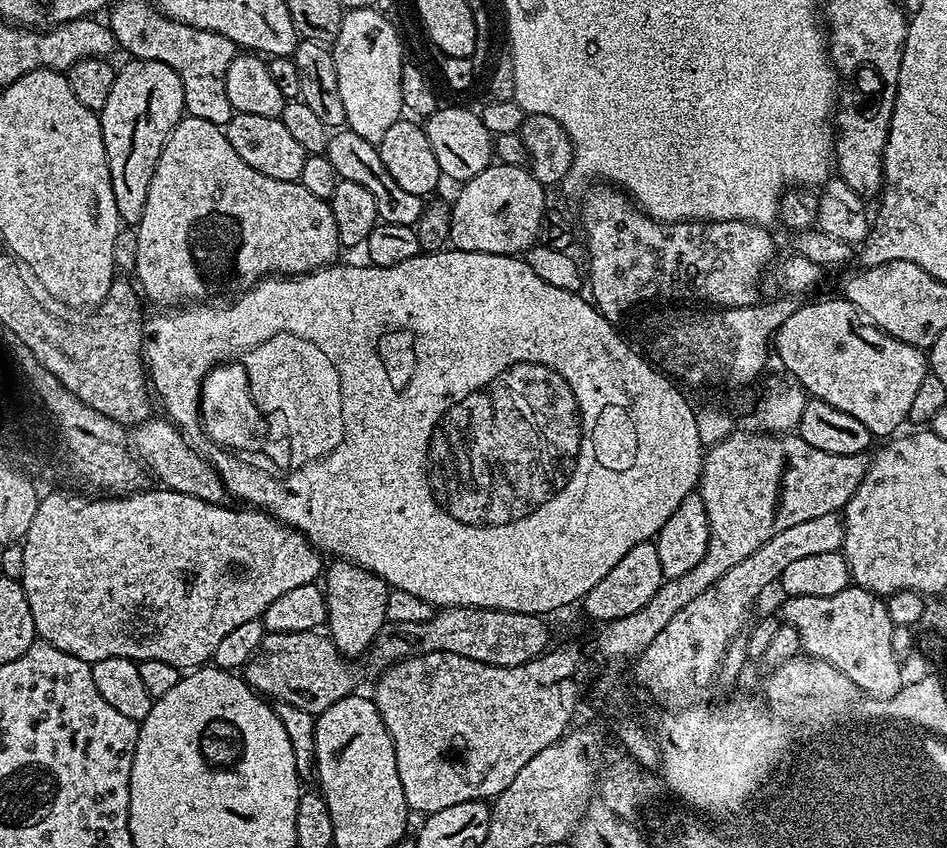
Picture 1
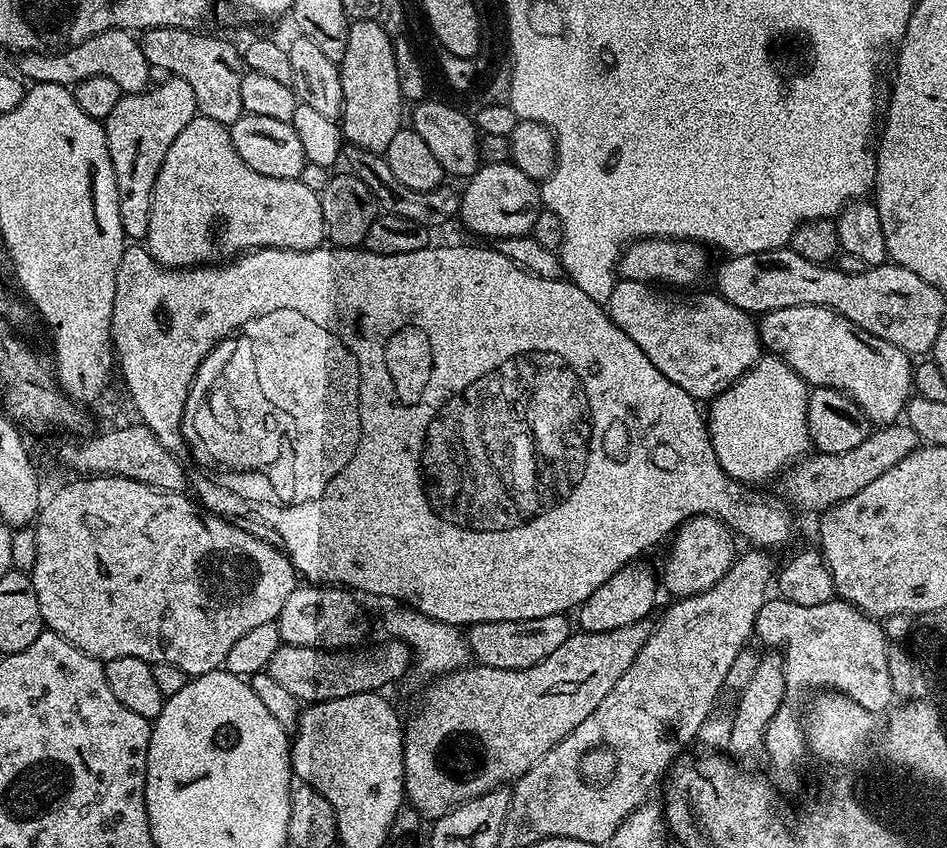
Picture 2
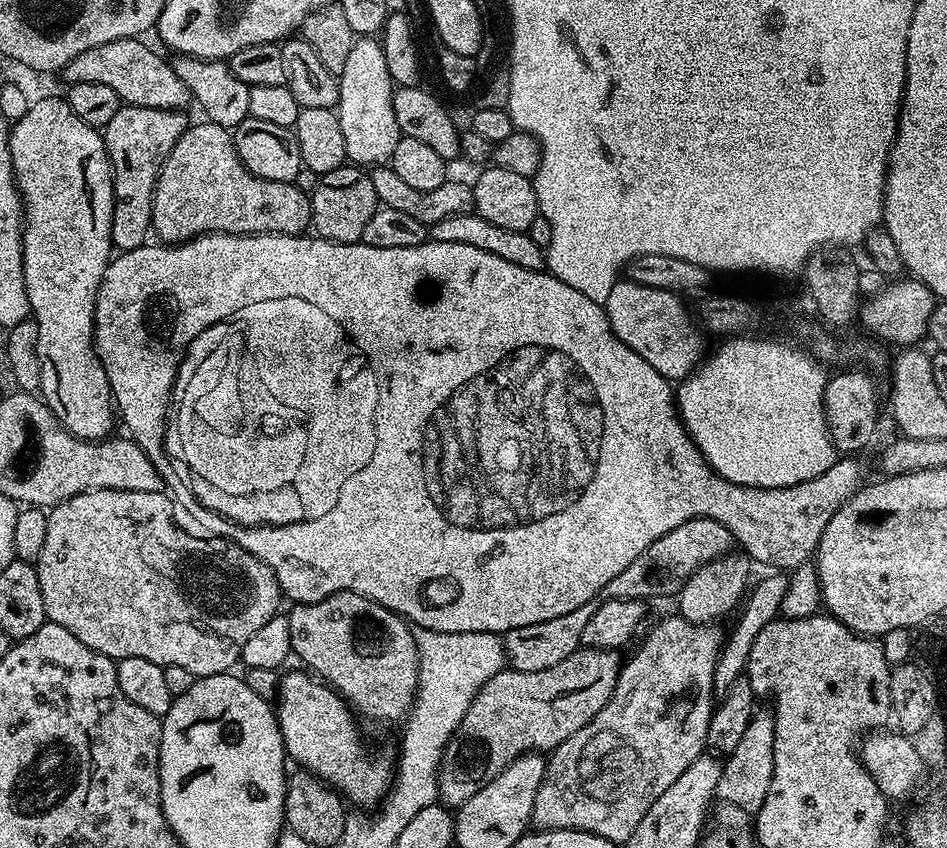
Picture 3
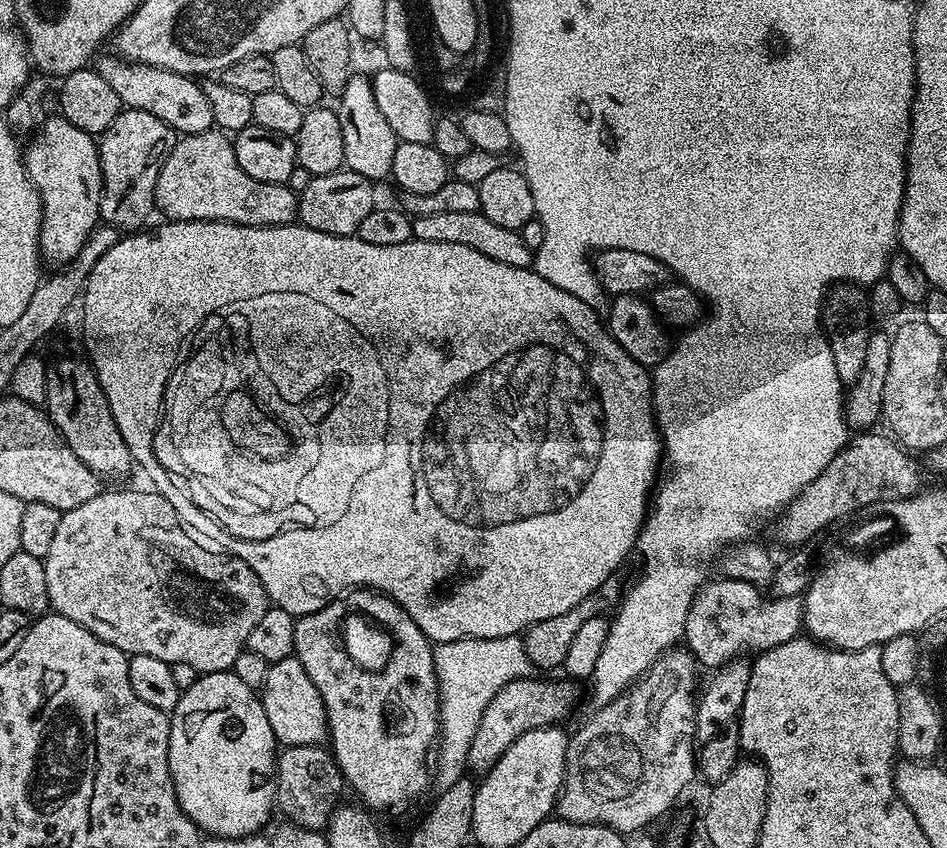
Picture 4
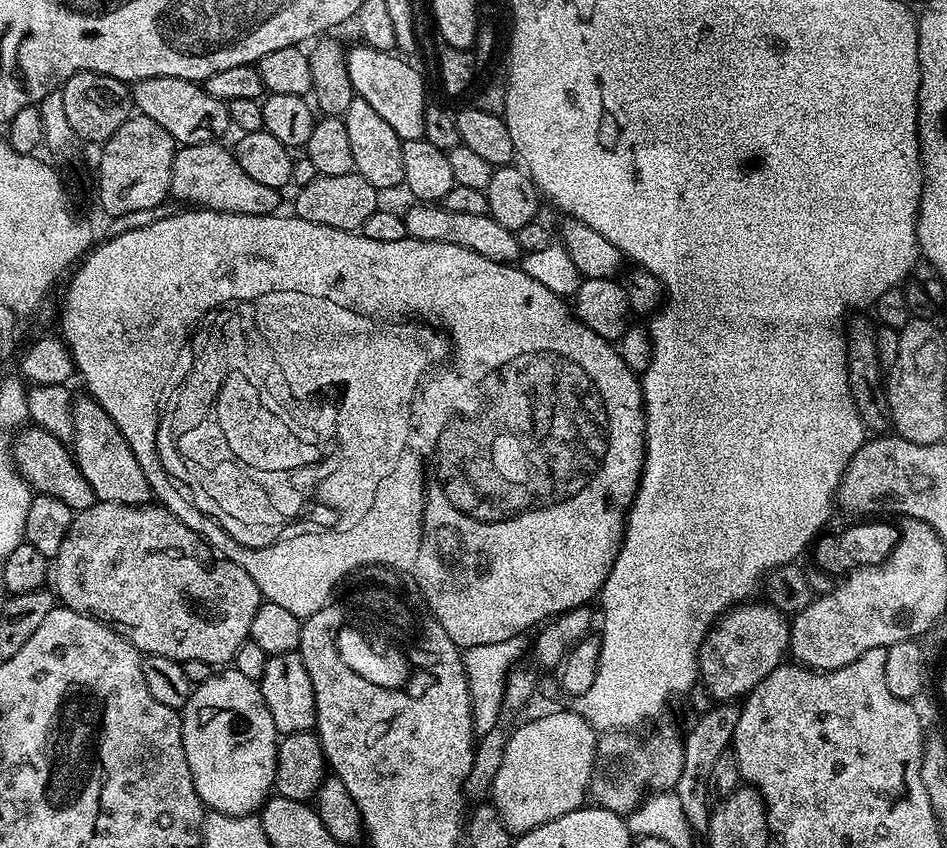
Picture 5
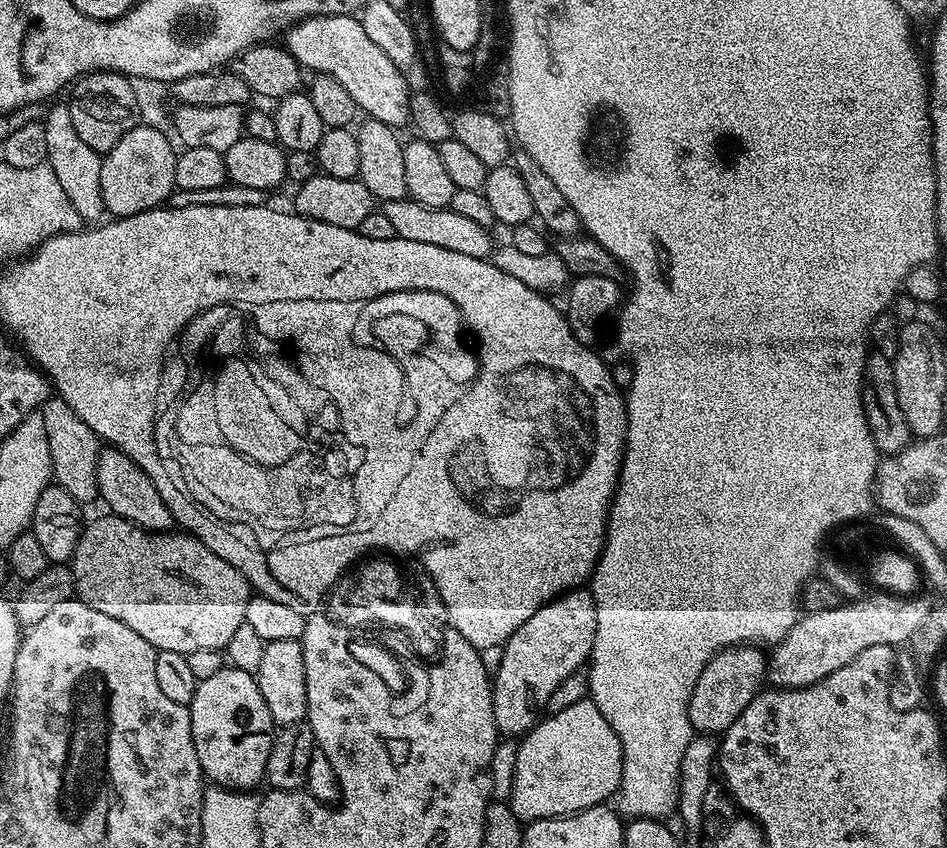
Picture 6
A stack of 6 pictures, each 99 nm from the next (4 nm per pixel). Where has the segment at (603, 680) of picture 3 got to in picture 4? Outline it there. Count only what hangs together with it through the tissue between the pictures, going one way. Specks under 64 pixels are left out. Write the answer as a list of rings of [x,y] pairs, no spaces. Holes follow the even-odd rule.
[[[571,678],[564,680],[520,679],[502,686],[498,694],[486,706],[478,724],[478,734],[474,734],[468,751],[467,767],[477,774],[489,772],[522,734],[535,728],[550,728],[559,725],[572,712],[572,707],[580,700],[581,685]]]

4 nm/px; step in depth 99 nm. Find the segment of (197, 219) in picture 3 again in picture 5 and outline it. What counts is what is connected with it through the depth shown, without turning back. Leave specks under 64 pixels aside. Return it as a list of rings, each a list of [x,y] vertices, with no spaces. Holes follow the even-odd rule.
[[[223,143],[185,144],[177,147],[176,157],[170,170],[170,192],[181,205],[195,206],[210,212],[233,212],[234,214],[254,214],[270,216],[277,211],[281,193],[270,186],[262,186],[262,182],[254,182],[250,174],[242,170],[236,161],[236,153],[231,147],[223,148]]]

